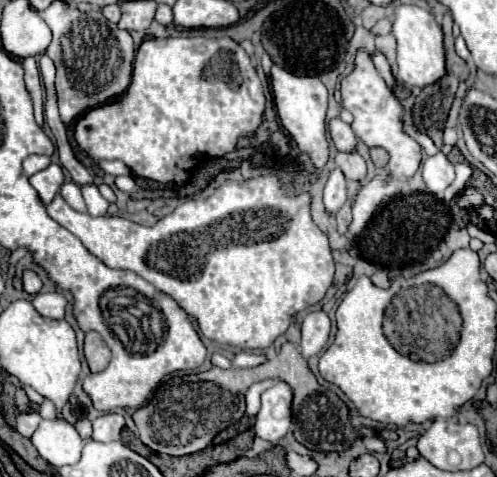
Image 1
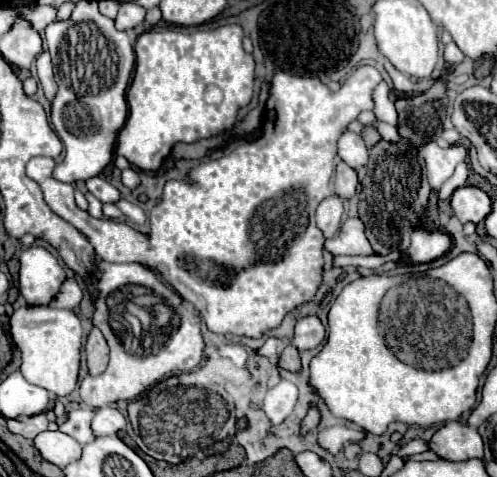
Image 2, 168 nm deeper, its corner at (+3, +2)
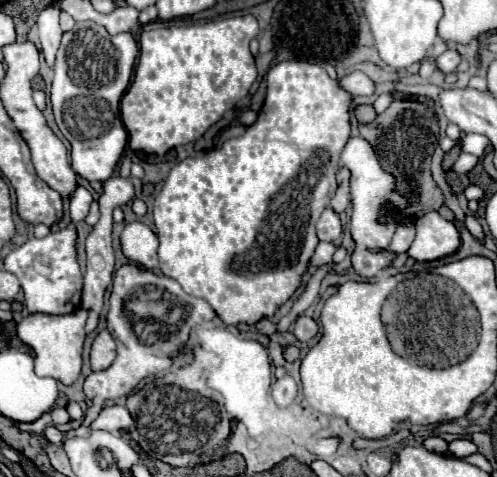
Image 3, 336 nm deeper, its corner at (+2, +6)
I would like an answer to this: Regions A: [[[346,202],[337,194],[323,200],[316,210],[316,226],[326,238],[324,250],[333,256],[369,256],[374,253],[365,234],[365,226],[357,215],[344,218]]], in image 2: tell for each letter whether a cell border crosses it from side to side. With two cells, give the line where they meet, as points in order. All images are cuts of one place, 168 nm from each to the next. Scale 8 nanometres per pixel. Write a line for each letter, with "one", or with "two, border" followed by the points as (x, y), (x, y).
A: two, border (343, 217), (338, 232), (326, 239)

